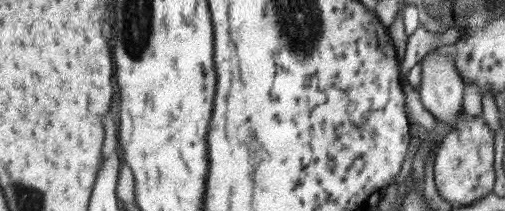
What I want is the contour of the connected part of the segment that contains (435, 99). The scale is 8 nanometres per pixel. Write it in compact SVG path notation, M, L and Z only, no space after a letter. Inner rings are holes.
M449 47L432 48L428 50L426 55L420 62L420 85L419 85L419 99L424 107L432 117L440 120L442 124L452 128L457 120L464 116L462 108L462 80L458 78L458 72L454 70L454 62L452 62L452 55Z

